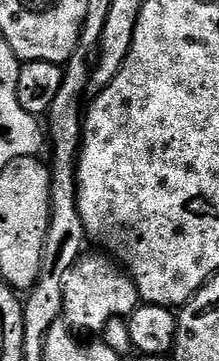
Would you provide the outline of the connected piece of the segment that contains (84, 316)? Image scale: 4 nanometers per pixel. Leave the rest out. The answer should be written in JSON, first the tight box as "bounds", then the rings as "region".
{"bounds":[62,252,142,336],"region":[[[88,252],[80,257],[72,265],[70,272],[66,272],[66,280],[62,284],[63,321],[67,322],[80,336],[103,335],[106,324],[110,324],[110,320],[127,319],[128,315],[133,314],[142,302],[135,284],[127,273],[111,257],[100,252],[95,253]]]}

